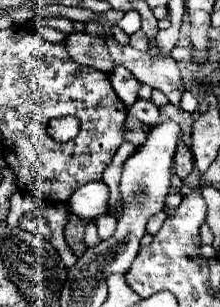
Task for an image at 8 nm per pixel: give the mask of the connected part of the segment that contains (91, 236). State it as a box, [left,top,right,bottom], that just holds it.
[84,219,100,247]

